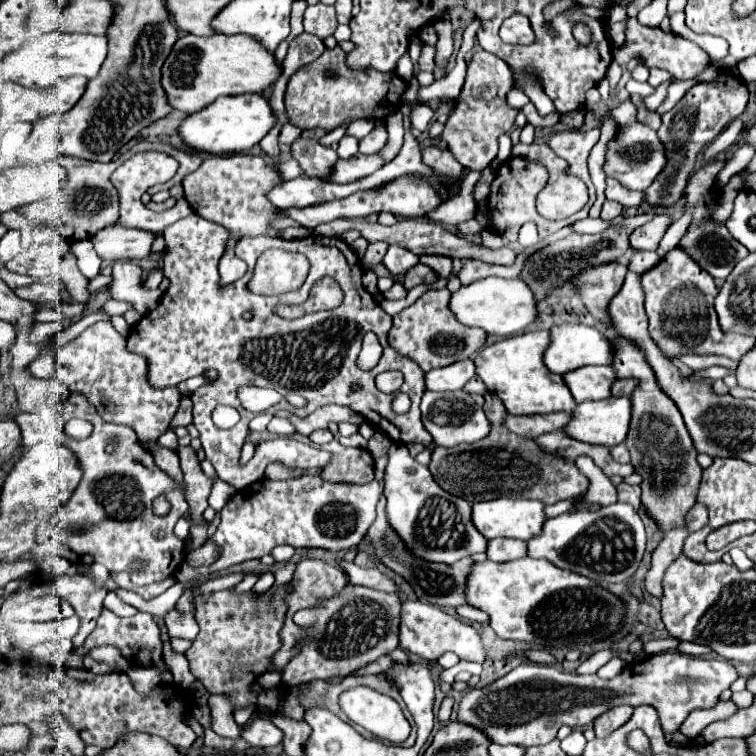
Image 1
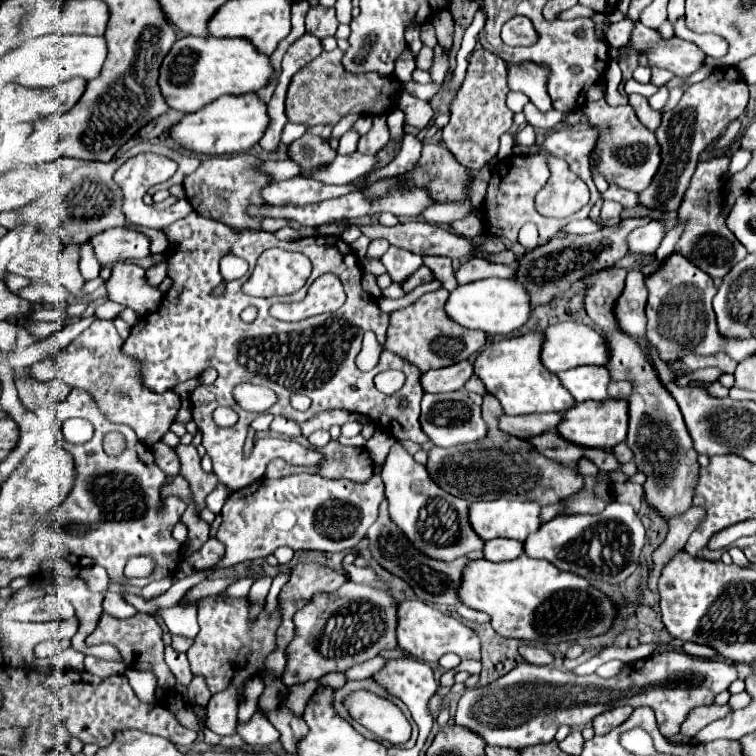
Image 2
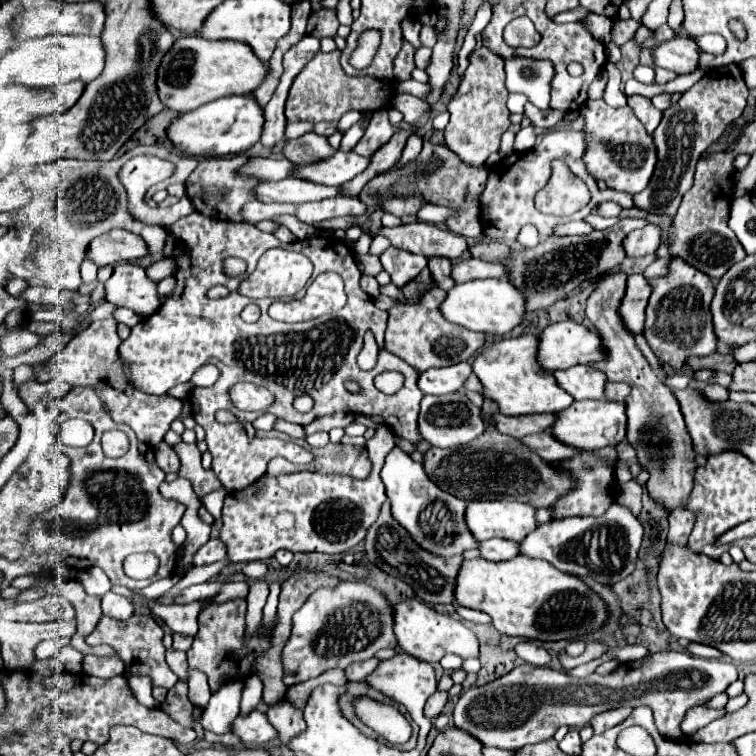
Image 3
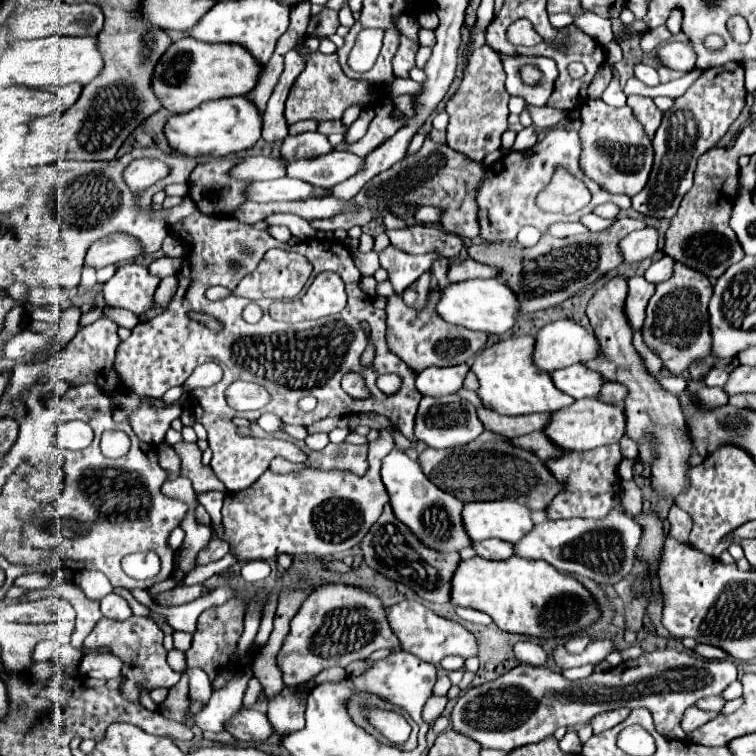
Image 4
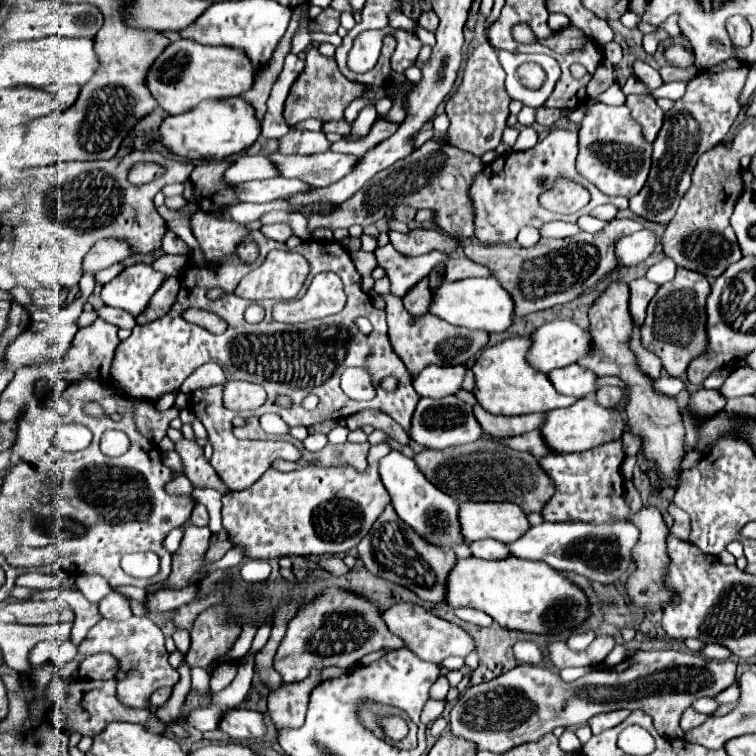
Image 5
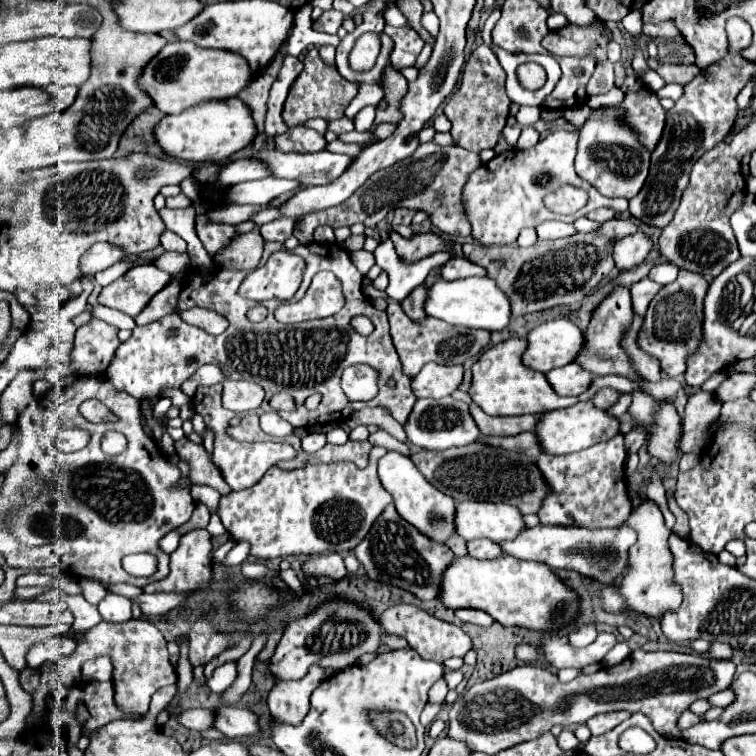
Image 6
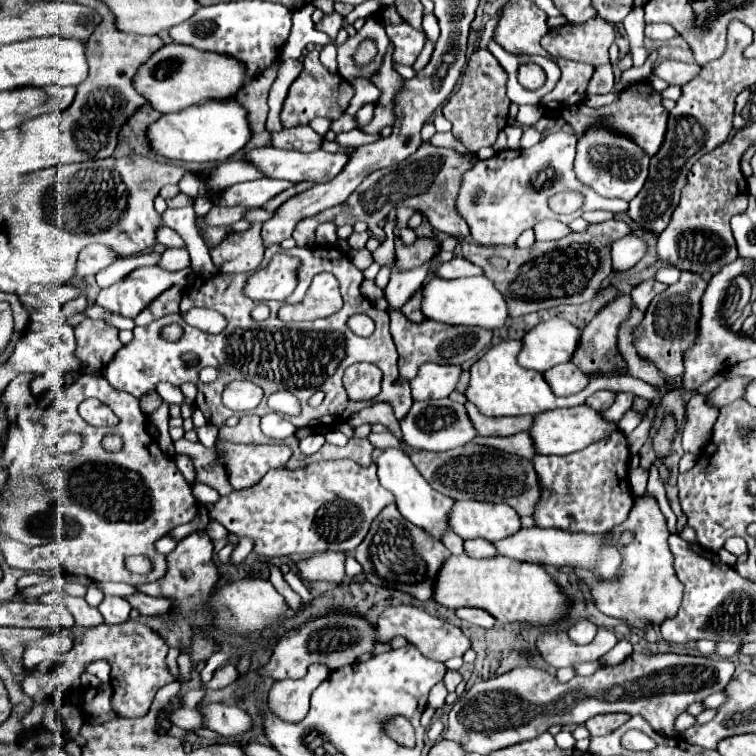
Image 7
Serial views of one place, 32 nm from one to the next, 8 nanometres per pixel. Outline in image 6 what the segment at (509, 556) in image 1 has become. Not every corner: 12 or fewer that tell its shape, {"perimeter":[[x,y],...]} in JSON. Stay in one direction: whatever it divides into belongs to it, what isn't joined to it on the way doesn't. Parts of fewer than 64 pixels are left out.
{"perimeter":[[470,540],[472,558],[498,558],[500,546],[492,540]]}

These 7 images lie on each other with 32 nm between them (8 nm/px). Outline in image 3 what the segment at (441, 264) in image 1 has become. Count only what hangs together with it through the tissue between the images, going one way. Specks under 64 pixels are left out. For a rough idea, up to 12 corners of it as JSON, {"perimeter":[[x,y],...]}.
{"perimeter":[[432,258],[430,272],[436,284],[452,286],[448,258]]}

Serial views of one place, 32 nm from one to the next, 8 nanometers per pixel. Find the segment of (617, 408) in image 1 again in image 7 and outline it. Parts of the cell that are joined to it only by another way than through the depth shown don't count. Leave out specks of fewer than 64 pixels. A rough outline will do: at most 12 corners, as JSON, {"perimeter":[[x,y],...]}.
{"perimeter":[[588,406],[536,414],[536,454],[570,454],[616,430]]}

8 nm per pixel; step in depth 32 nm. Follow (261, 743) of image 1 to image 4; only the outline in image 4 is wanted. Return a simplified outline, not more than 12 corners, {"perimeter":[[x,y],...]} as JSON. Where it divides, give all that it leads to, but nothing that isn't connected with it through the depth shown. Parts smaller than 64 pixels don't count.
{"perimeter":[[238,710],[228,722],[238,742],[264,742],[270,736],[266,714]]}

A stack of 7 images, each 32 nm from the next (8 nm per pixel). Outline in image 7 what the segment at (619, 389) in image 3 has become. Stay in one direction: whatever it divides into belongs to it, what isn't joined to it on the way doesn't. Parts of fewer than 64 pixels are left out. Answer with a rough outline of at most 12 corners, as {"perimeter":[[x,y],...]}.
{"perimeter":[[598,390],[586,398],[596,412],[614,402],[614,392]]}

